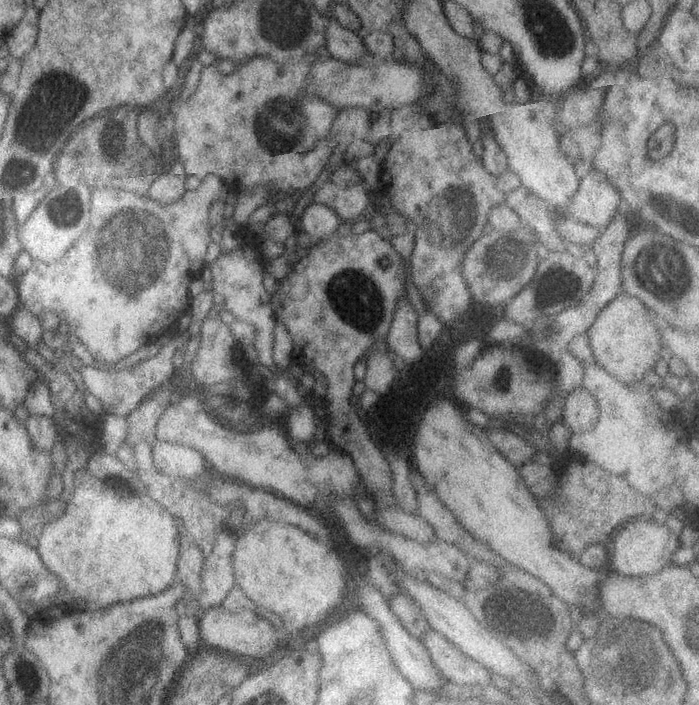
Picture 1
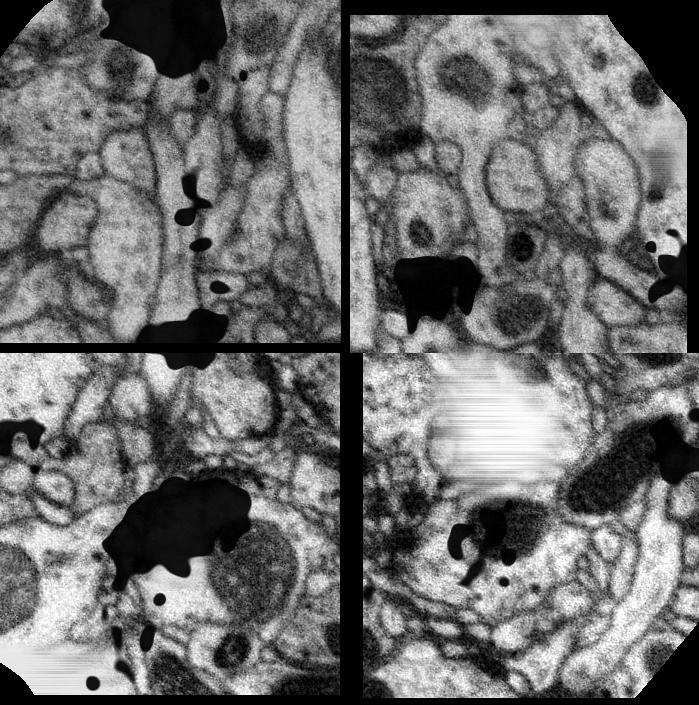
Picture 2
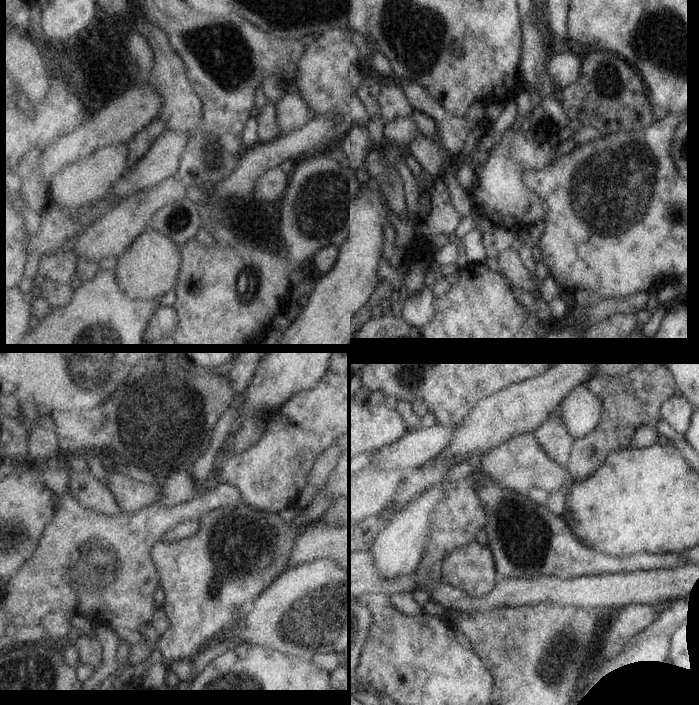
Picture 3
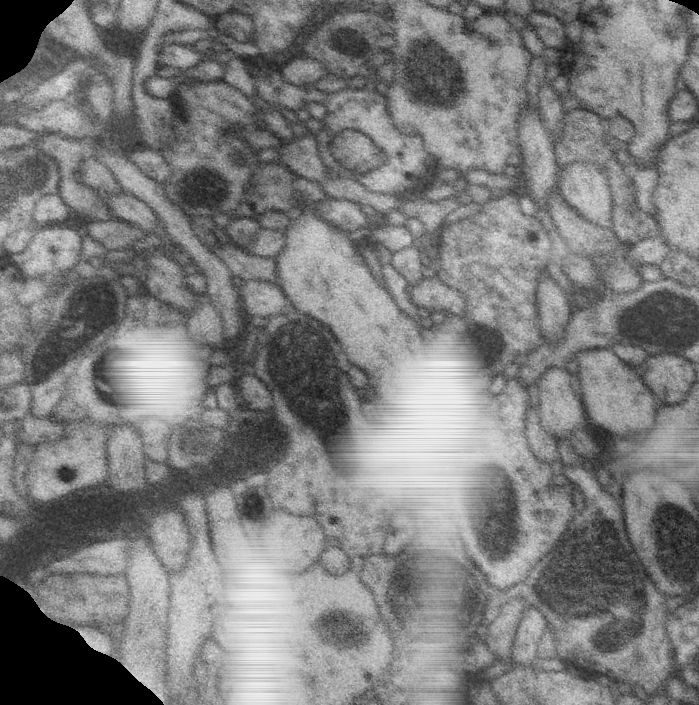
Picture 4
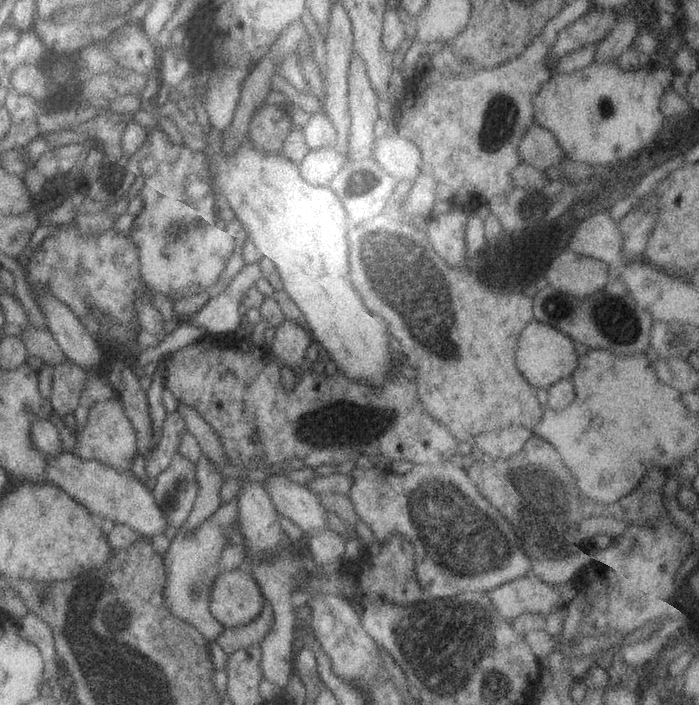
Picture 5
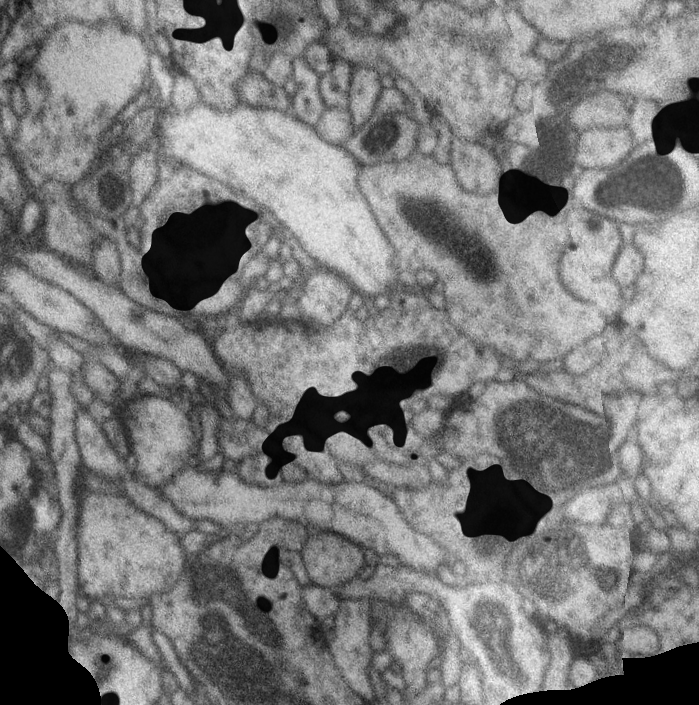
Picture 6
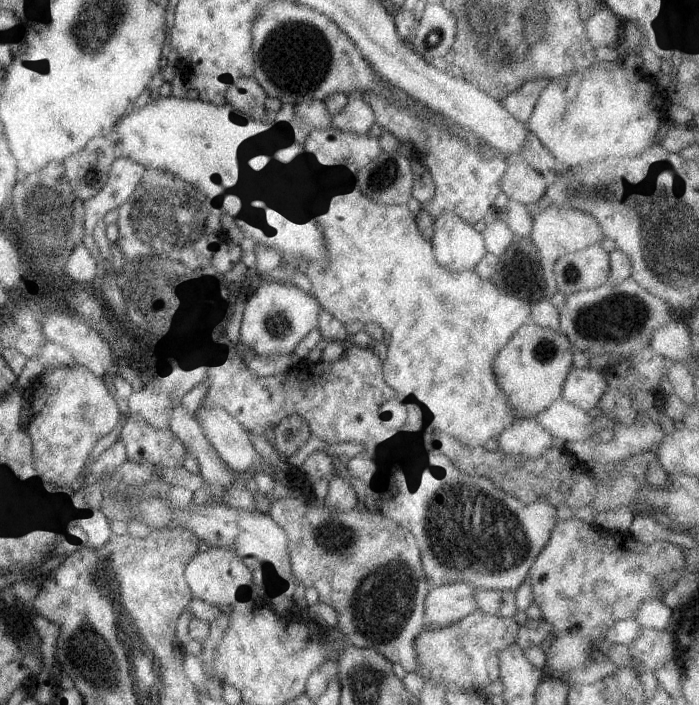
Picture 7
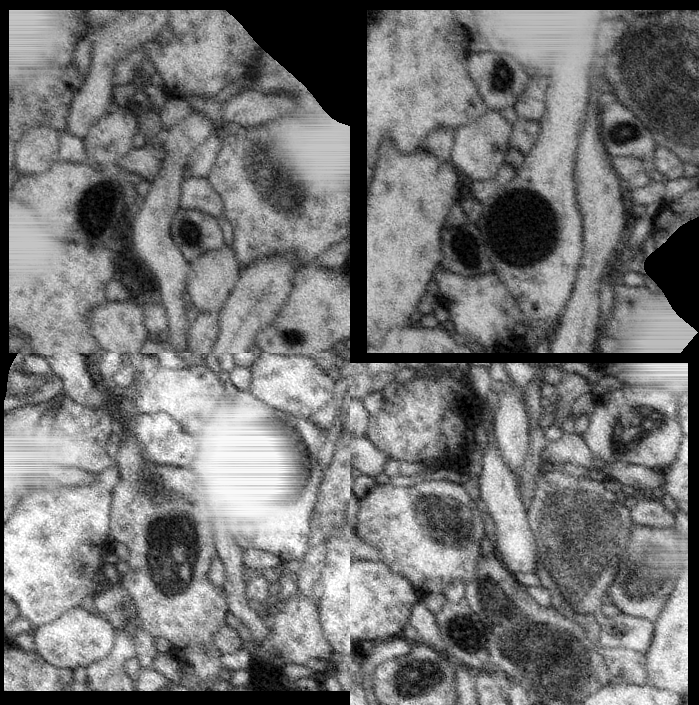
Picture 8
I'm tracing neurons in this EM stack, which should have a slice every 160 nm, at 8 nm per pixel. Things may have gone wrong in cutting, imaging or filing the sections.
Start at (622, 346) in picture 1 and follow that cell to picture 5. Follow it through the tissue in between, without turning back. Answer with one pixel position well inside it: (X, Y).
(543, 355)

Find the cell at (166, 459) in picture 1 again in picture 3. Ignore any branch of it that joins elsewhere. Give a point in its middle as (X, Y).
(580, 411)

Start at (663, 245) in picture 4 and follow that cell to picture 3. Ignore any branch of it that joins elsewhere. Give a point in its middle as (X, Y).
(519, 465)

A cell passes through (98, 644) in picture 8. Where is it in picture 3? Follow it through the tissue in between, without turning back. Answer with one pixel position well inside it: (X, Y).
(471, 569)

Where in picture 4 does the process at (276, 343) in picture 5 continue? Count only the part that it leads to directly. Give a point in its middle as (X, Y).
(431, 294)

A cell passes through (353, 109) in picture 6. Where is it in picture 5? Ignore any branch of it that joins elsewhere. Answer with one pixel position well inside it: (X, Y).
(363, 107)

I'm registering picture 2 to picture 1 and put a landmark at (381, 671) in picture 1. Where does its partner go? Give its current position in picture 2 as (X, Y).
(126, 89)

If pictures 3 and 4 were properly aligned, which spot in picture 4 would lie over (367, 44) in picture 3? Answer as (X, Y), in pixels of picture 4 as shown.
(192, 240)

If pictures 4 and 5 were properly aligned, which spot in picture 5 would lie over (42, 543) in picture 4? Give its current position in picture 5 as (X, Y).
(687, 136)

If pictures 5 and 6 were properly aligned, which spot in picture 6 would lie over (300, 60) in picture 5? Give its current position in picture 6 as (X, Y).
(293, 37)

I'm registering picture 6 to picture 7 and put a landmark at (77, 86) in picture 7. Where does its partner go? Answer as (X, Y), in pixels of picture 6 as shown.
(71, 112)

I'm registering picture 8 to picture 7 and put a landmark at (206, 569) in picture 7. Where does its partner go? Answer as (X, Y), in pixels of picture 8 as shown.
(63, 647)

